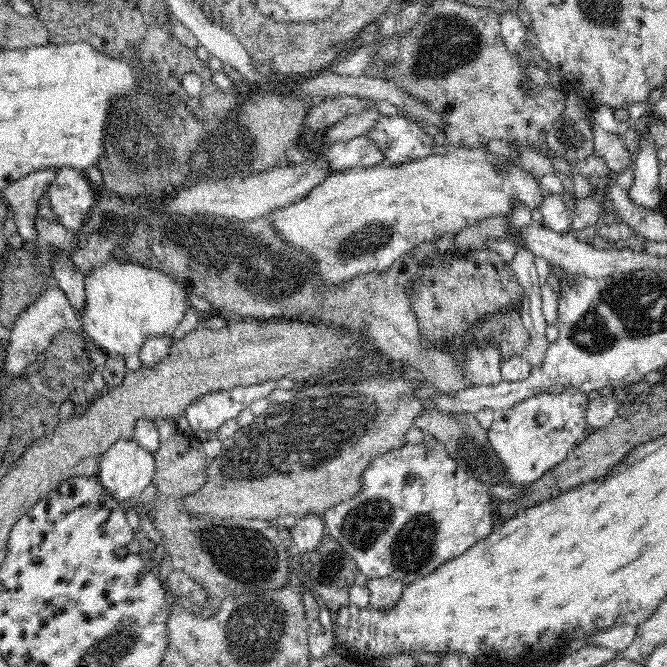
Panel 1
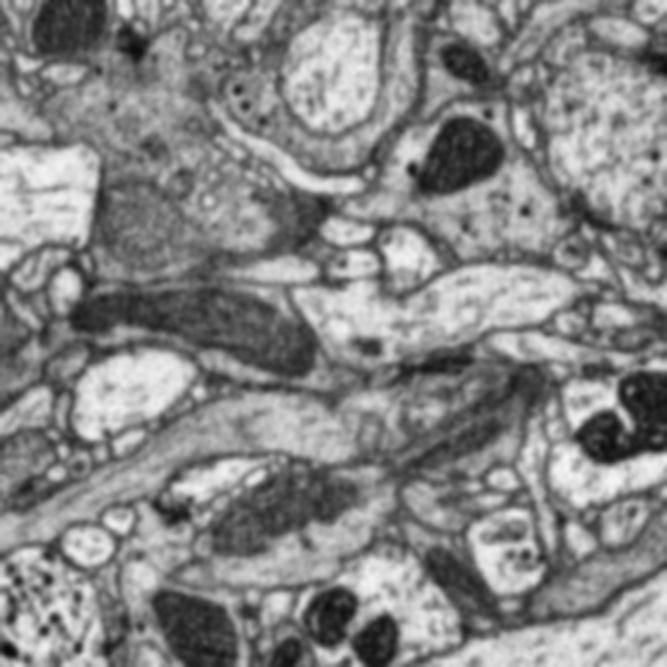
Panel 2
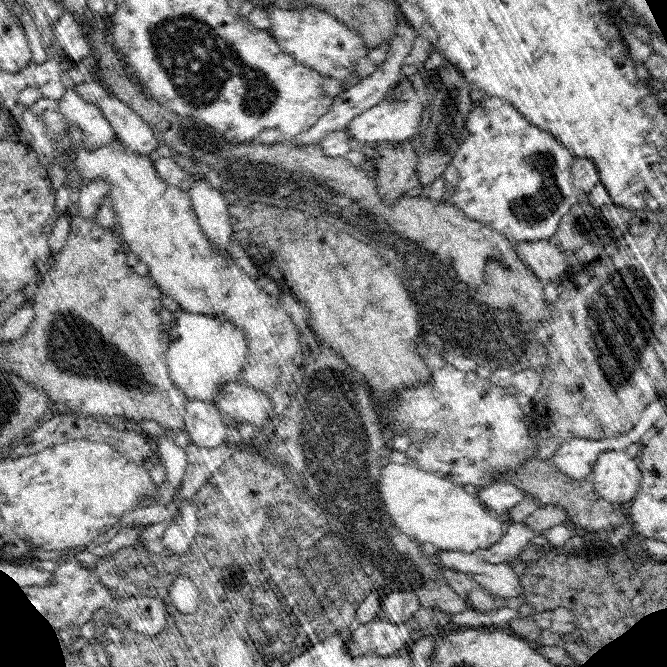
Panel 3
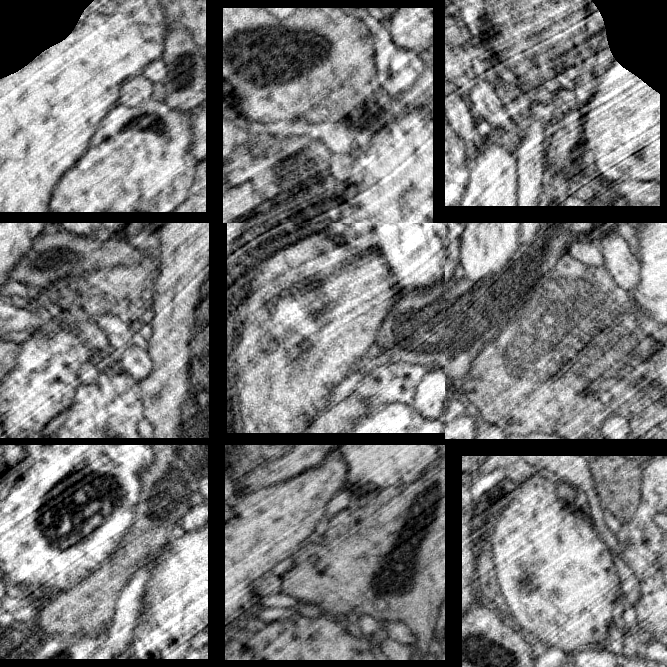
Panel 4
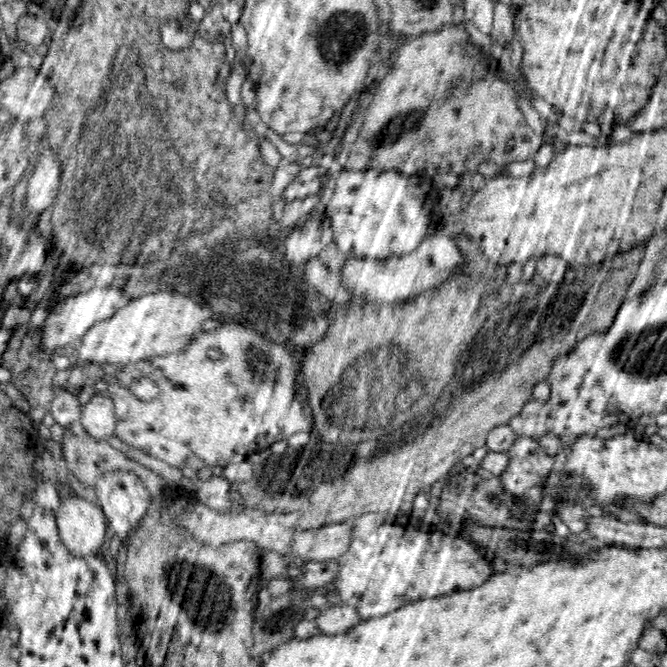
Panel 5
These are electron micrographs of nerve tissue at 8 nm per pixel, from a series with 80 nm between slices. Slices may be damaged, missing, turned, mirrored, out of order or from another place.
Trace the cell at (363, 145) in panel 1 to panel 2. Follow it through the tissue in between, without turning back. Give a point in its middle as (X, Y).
(362, 262)

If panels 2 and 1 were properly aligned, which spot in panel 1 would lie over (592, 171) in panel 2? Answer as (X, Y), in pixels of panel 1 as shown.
(581, 53)

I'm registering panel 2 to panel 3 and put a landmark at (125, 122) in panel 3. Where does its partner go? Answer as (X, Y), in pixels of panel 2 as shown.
(642, 316)

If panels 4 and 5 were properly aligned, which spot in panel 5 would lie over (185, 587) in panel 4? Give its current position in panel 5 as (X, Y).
(607, 204)

